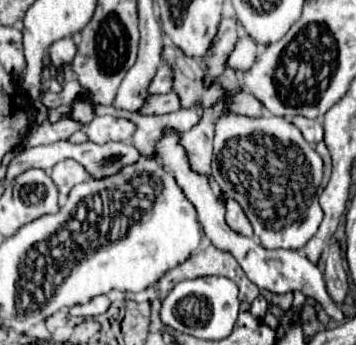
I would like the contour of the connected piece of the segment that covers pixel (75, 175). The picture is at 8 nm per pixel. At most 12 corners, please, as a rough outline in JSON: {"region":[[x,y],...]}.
{"region":[[66,159],[54,165],[50,177],[60,195],[88,179],[84,167]]}

